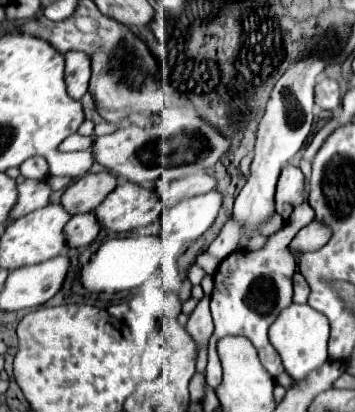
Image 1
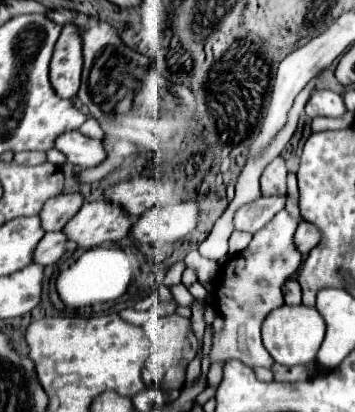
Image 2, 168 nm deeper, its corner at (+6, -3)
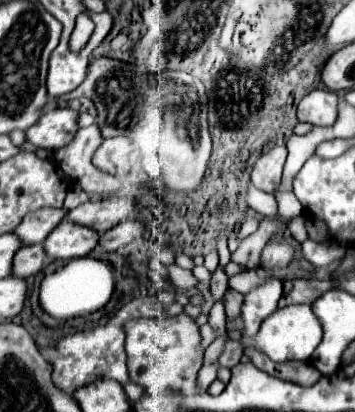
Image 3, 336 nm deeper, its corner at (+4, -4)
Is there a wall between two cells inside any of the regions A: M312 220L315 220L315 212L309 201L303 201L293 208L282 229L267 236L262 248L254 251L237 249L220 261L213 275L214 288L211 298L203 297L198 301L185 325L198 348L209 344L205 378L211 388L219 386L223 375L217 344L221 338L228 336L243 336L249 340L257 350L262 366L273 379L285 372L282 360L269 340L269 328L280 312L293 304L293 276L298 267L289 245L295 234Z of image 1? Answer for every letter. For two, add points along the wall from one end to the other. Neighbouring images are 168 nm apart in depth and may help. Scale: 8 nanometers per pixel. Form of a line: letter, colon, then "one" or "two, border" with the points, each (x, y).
A: two, border (210, 298), (208, 306), (212, 318), (212, 332), (209, 335), (208, 343)

